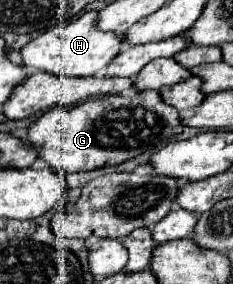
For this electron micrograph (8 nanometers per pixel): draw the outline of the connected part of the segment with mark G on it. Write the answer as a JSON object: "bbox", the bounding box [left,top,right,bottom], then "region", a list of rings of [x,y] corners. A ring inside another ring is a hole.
{"bbox":[26,90,182,172],"region":[[[144,90],[142,96],[124,100],[122,96],[106,96],[86,100],[72,110],[52,108],[40,116],[30,128],[26,142],[40,148],[40,158],[54,170],[88,172],[102,166],[116,166],[146,150],[156,148],[160,142],[176,136],[176,128],[182,126],[178,110],[166,106],[158,98],[158,90]]]}

